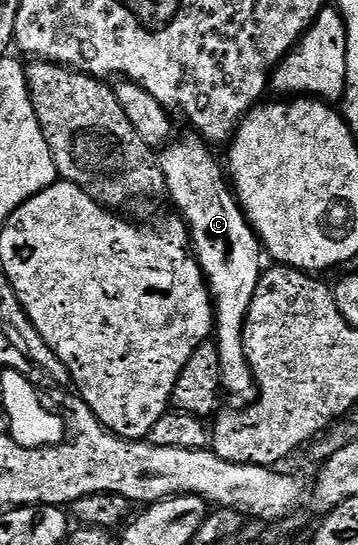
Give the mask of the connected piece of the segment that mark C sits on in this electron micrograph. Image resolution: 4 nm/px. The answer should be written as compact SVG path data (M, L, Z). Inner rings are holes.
M192 135L169 142L158 162L164 174L166 195L176 202L177 209L181 211L177 212L188 225L191 246L212 293L214 342L218 349L218 361L222 361L223 390L227 394L229 391L240 402L237 404L248 405L257 398L258 388L244 352L244 322L262 274L262 244L233 188L226 182L225 168L216 164L212 156L213 148Z

